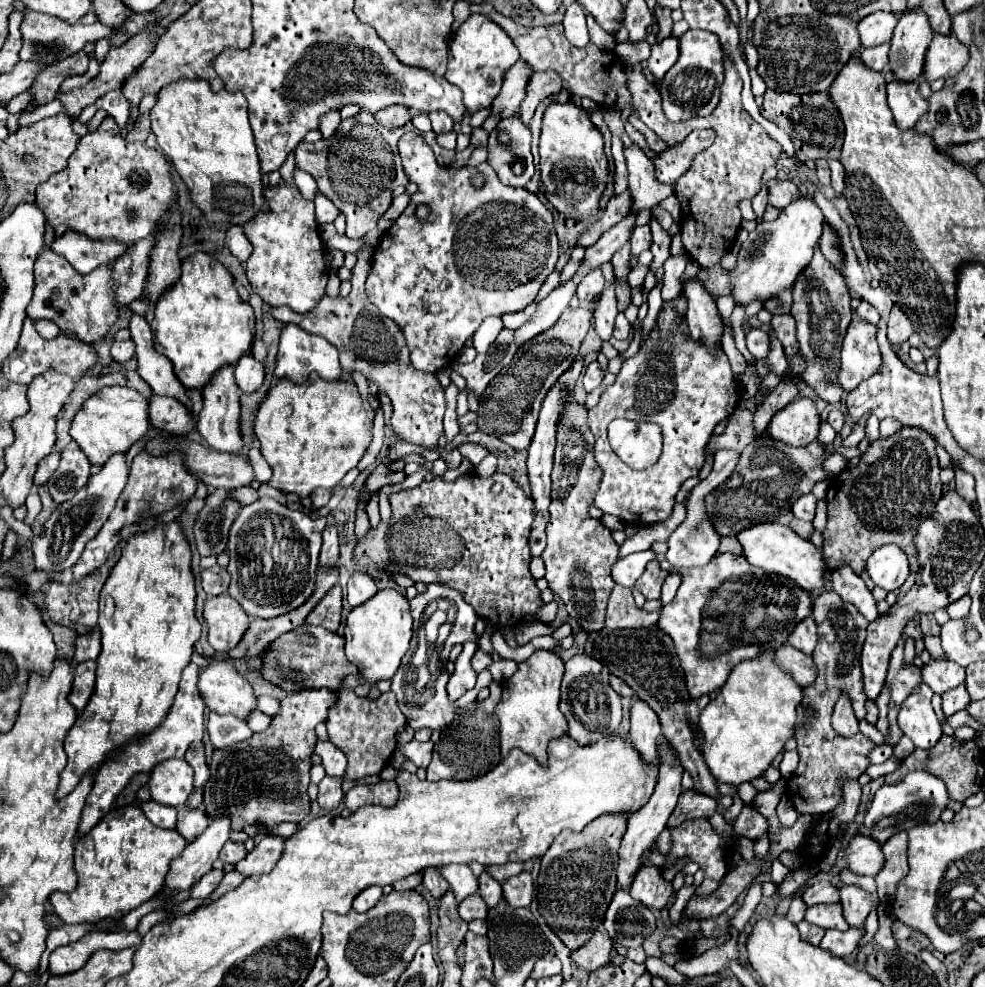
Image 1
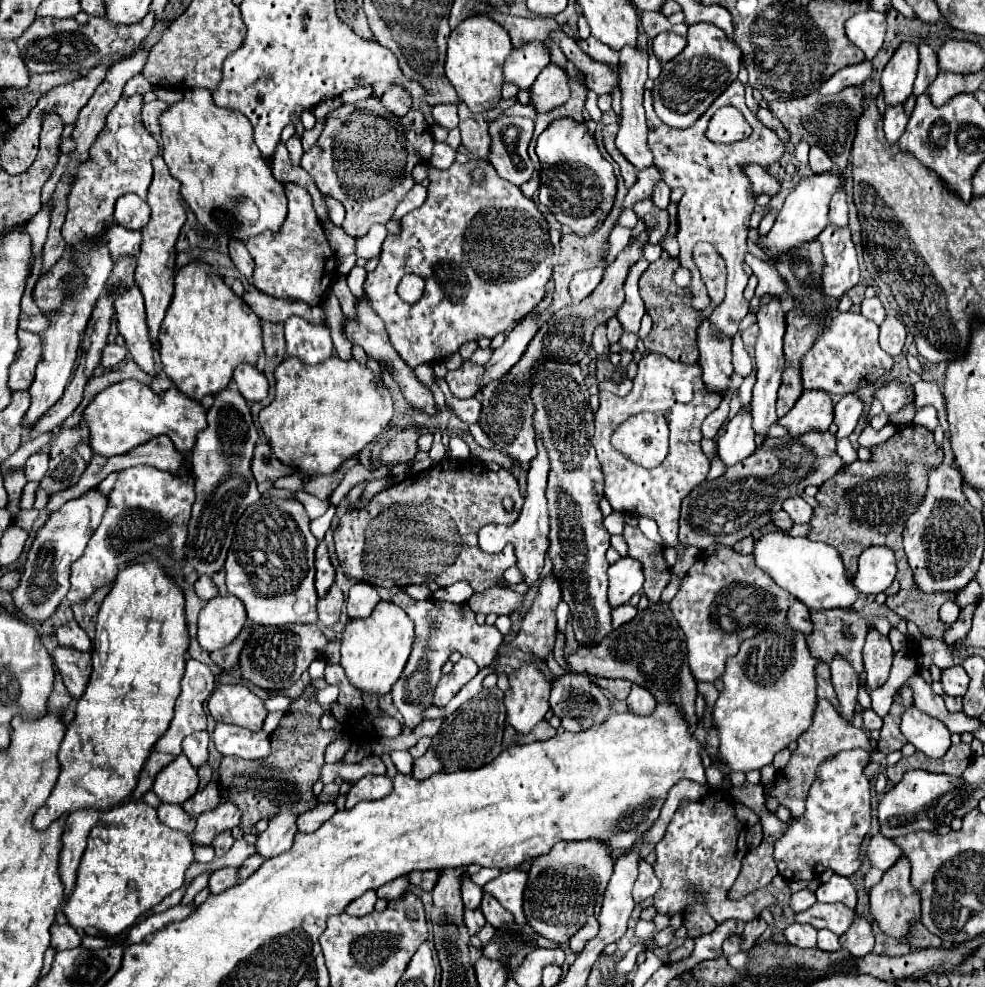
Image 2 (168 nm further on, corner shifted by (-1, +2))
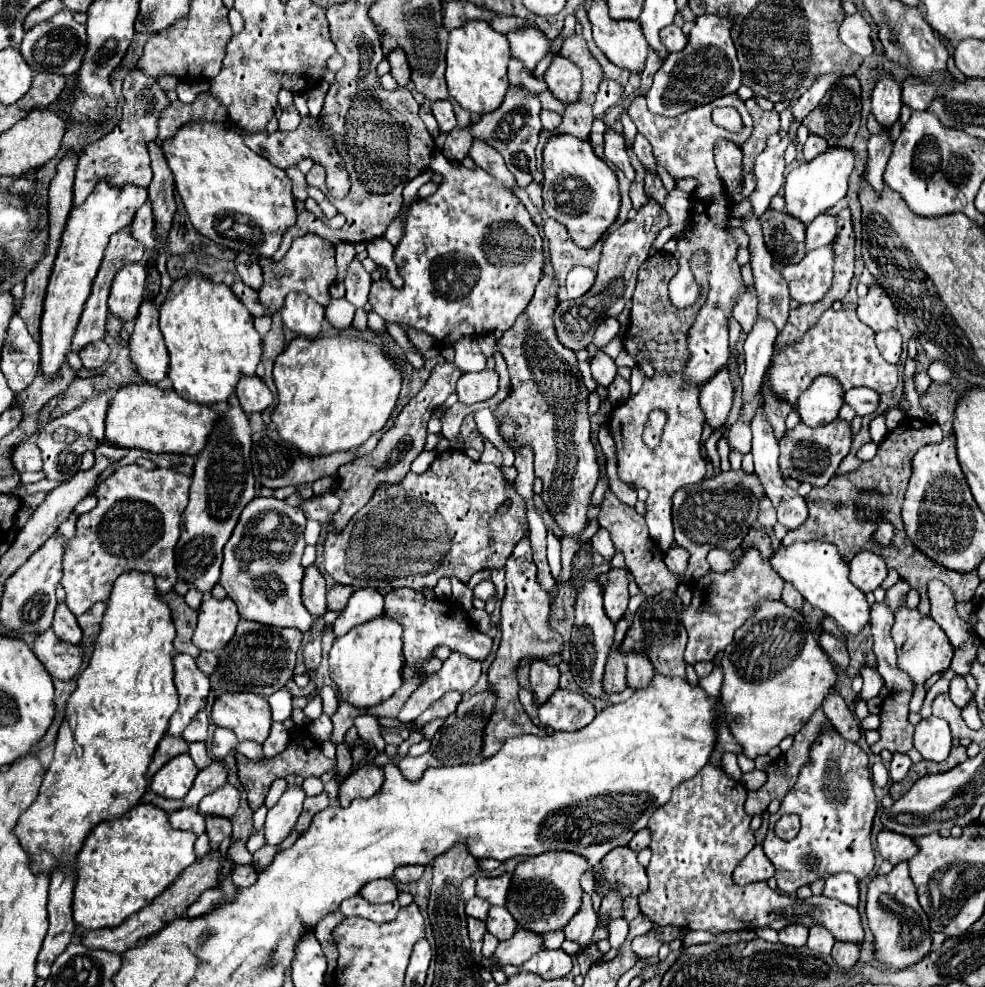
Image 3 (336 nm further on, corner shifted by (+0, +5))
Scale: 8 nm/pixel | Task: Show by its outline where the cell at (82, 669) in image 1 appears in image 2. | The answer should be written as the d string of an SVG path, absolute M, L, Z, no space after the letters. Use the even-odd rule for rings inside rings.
M56 647L54 651L50 651L50 657L52 657L56 669L60 671L62 681L64 681L66 689L70 691L70 695L74 699L82 697L82 693L86 689L86 681L92 671L92 655L74 651L68 647Z

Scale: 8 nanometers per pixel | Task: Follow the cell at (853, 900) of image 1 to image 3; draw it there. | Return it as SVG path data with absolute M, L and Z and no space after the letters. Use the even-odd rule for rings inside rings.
M835 942L831 956L837 960L837 964L843 970L849 970L859 960L861 944L849 944L849 942Z

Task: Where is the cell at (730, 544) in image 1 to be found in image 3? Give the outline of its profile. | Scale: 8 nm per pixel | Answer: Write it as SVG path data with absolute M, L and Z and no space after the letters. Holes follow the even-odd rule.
M751 528L751 530L749 530L749 534L747 534L745 540L741 542L741 548L743 548L743 550L747 550L747 548L757 548L765 560L773 554L769 534L767 534L765 530L757 530L757 528Z

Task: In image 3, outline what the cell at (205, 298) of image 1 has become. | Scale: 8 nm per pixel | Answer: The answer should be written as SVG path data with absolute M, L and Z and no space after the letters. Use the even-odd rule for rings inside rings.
M189 272L189 276L171 284L159 312L159 326L169 350L167 376L181 398L197 404L225 402L237 386L235 394L247 414L261 412L273 404L273 394L267 384L259 376L253 376L261 360L261 336L253 326L253 316L233 296L229 286Z

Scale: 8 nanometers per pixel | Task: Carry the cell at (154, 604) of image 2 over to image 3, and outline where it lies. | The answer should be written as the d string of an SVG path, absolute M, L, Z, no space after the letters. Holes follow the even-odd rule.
M125 572L121 574L115 584L113 584L113 592L111 592L111 598L107 602L107 610L105 610L105 616L103 616L103 622L101 622L101 632L95 640L95 650L93 650L93 656L89 660L89 666L83 670L83 674L79 674L77 678L77 690L71 694L69 702L67 702L67 710L65 710L65 720L59 728L59 734L57 734L57 744L55 744L55 756L53 756L53 762L43 778L43 784L41 784L41 790L39 790L39 798L37 802L25 810L25 814L19 818L17 826L15 826L15 834L21 842L21 846L33 856L33 872L45 872L45 874L51 874L53 868L57 868L59 864L63 862L69 862L73 864L73 870L75 870L75 854L81 850L83 846L83 840L87 838L87 834L91 832L93 826L97 826L99 822L103 820L113 820L115 816L121 816L125 814L129 808L133 808L135 804L139 804L141 796L145 794L145 788L147 788L147 766L151 762L151 756L159 744L159 740L163 738L167 726L169 726L169 718L173 716L173 712L177 710L177 688L173 684L173 654L175 654L175 648L173 648L173 640L175 640L175 624L173 624L173 618L171 618L171 612L169 612L169 606L165 604L165 600L161 596L157 596L157 588L155 588L155 580L153 576L149 574L143 574L143 572ZM75 712L75 728L71 728L69 724L69 716Z

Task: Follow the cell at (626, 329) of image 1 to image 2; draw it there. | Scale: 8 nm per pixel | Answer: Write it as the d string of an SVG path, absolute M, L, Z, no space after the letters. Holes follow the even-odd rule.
M614 317L614 319L608 319L608 323L606 323L606 333L608 333L608 341L610 341L610 343L616 343L616 341L620 339L622 327L620 327L620 323L618 323L616 317Z

